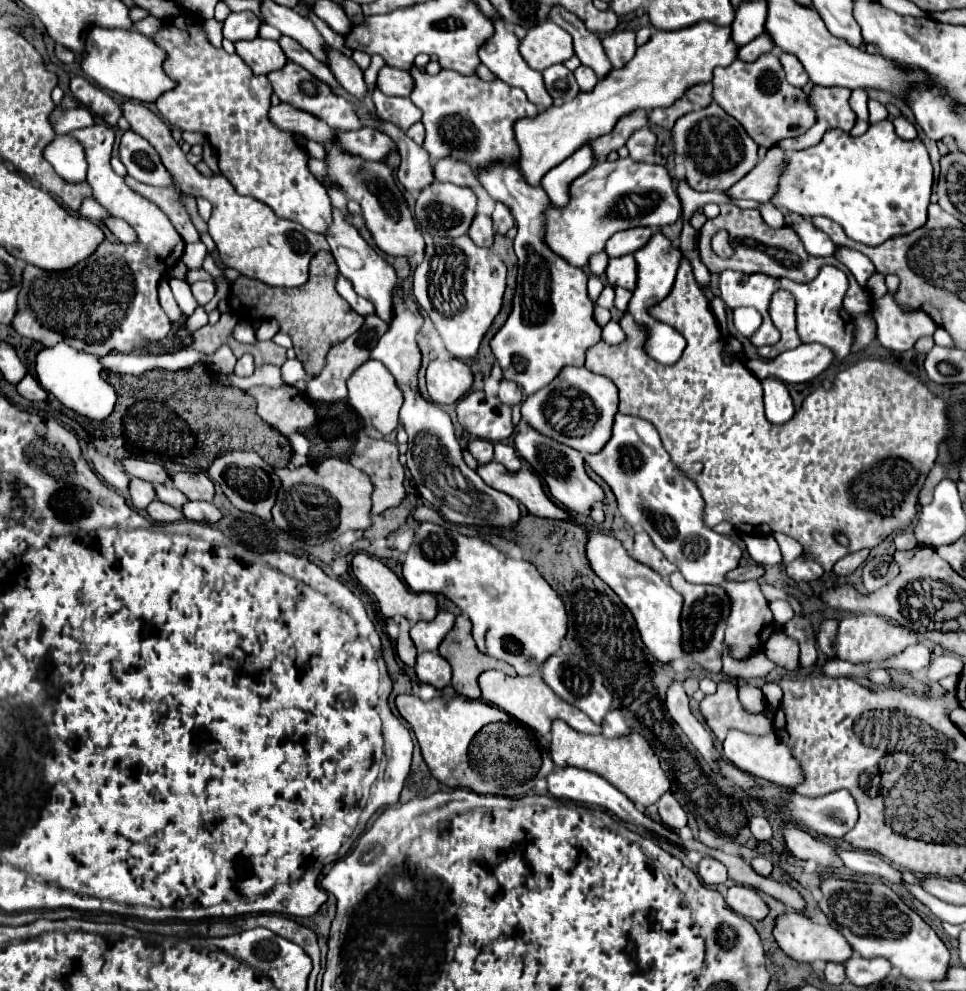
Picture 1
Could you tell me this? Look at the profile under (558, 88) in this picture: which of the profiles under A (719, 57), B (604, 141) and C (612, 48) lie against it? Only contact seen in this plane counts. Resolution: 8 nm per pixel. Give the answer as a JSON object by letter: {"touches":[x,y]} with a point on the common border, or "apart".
{"A":{"touches":[573,98]},"B":"apart","C":"apart"}

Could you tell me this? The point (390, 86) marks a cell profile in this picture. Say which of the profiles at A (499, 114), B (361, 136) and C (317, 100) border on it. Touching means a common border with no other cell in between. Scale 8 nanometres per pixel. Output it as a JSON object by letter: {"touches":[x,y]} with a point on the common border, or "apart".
{"A":{"touches":[412,82]},"B":"apart","C":"apart"}

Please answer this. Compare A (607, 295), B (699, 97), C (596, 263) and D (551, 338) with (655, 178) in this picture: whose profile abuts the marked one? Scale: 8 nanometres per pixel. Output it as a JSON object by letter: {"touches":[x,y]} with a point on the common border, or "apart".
{"A":"apart","B":"apart","C":{"touches":[593,255]},"D":{"touches":[551,248]}}

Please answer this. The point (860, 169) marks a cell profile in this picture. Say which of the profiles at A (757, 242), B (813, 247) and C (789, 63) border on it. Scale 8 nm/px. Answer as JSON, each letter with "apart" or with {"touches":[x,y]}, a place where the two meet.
{"A":{"touches":[767,223]},"B":{"touches":[795,213]},"C":"apart"}

